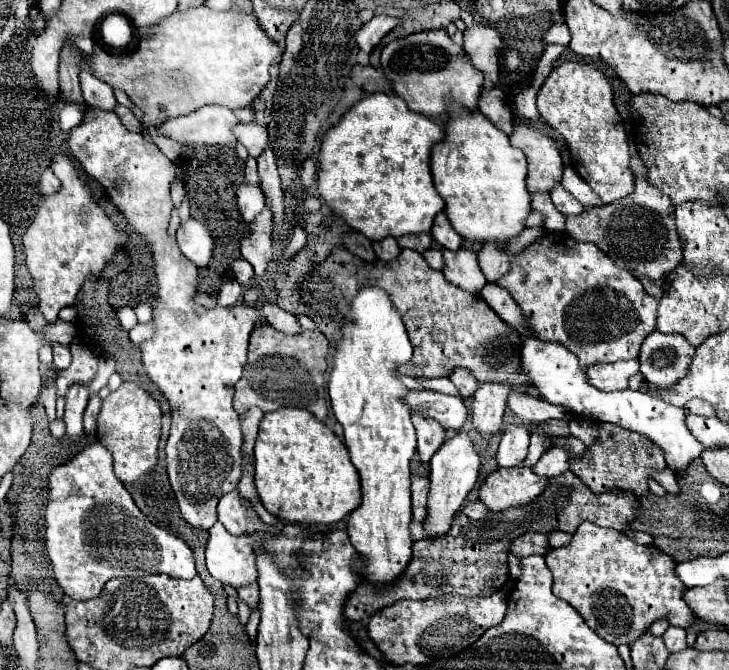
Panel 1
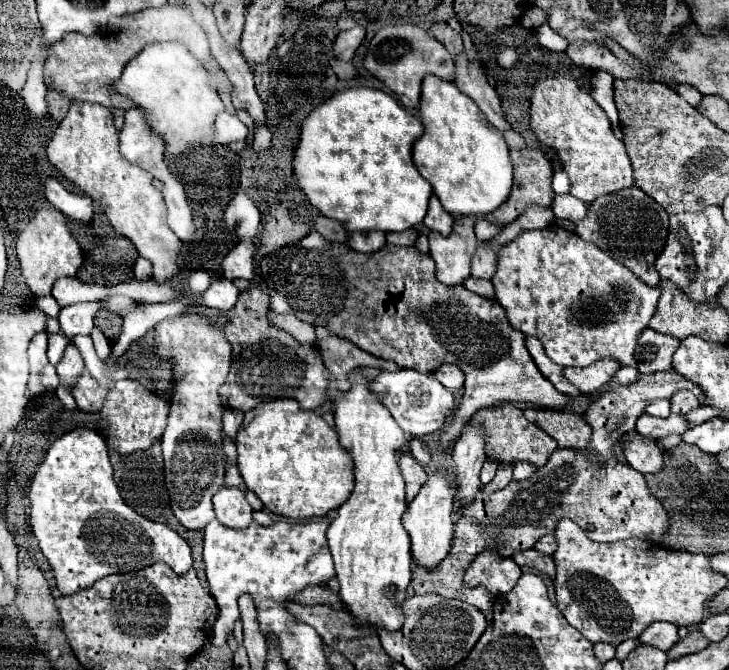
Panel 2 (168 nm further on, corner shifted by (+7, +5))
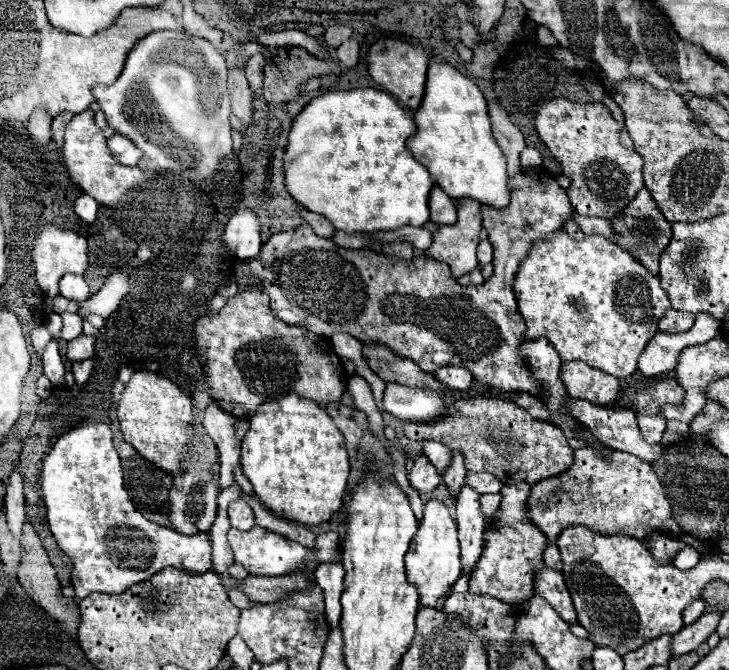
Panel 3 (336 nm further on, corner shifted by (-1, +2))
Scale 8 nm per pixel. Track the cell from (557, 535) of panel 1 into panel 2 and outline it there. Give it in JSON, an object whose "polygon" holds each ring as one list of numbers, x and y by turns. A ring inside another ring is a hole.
{"polygon":[[544,535,542,539,538,539,534,549,544,553,544,555,552,555,556,551,556,539,554,539,554,535]]}

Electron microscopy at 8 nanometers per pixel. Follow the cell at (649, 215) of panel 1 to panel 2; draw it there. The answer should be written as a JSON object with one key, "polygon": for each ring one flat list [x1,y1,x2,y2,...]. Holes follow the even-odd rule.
{"polygon":[[630,187,618,193,598,197,588,207,588,215,574,225,574,231,584,241,592,241,602,251,612,255,616,261,626,265,646,285,650,287,658,285,660,279,654,269,654,261,666,245,668,213,650,195,646,195,638,187]]}

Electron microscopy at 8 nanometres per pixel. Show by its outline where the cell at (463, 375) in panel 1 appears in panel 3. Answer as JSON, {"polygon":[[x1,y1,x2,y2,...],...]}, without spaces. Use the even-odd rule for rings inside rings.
{"polygon":[[442,366,434,376,452,392,466,392,472,386,472,374,460,366]]}

